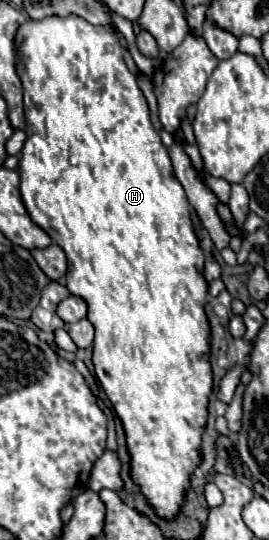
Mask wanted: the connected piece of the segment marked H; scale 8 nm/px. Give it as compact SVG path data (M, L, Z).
M50 16L44 20L26 20L18 34L16 34L17 63L16 70L20 74L22 86L24 86L24 116L26 116L26 134L28 140L22 148L22 158L18 172L20 174L20 192L24 206L30 214L30 218L66 252L68 258L68 274L66 274L66 288L74 296L82 296L88 304L88 320L92 322L96 330L94 338L94 368L96 378L108 398L114 404L116 414L120 416L124 430L126 430L126 442L132 456L132 478L140 486L142 494L154 504L160 516L174 518L178 514L178 506L182 502L184 490L188 488L188 476L200 462L200 440L202 430L208 416L208 394L212 390L212 370L208 362L208 336L210 326L204 314L204 298L208 294L208 282L202 276L204 268L204 254L198 244L198 238L194 234L192 226L192 206L188 204L188 198L184 194L184 188L176 180L170 164L170 156L166 146L162 144L158 132L154 130L150 116L148 116L148 104L138 88L136 76L130 74L130 70L124 64L124 58L120 58L120 42L114 34L106 32L102 26L92 26L86 20L78 16L58 18Z

